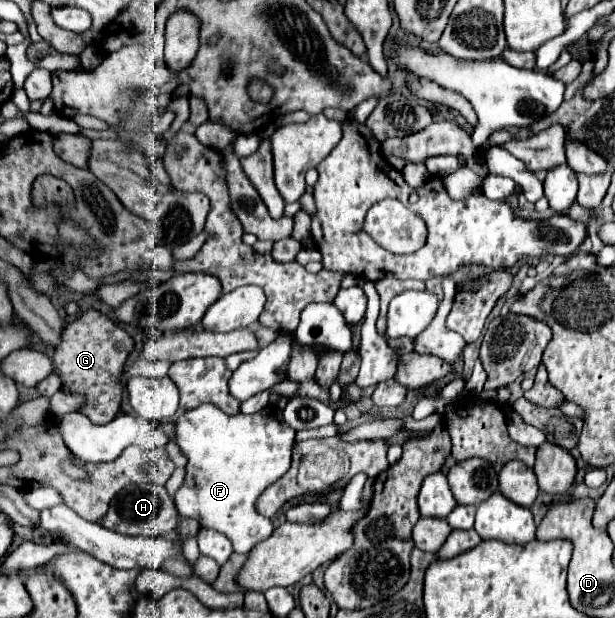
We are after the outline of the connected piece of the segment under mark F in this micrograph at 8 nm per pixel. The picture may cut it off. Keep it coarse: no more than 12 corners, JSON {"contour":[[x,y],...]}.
{"contour":[[280,409],[174,421],[180,515],[248,553],[274,529],[256,498],[288,471]]}

